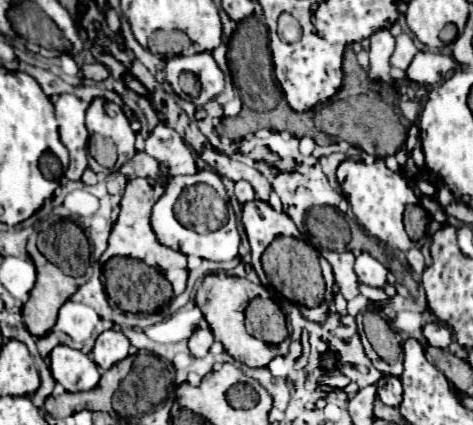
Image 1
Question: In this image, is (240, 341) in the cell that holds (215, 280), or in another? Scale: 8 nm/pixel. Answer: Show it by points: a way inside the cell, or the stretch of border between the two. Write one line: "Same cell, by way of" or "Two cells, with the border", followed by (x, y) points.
Same cell, by way of (220, 312)

